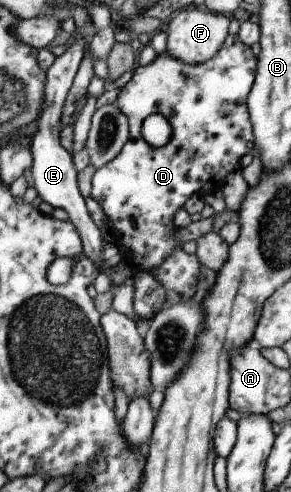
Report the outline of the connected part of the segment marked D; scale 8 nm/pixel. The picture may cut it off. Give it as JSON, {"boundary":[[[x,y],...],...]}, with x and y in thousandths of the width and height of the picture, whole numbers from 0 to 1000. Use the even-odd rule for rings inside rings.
{"boundary":[[[780,69],[746,108],[698,128],[649,132],[567,104],[509,130],[450,142],[450,161],[412,177],[392,211],[436,240],[443,283],[375,331],[323,348],[306,400],[337,413],[364,449],[381,453],[392,494],[419,498],[409,506],[423,526],[457,549],[522,549],[601,504],[622,502],[591,480],[605,465],[591,455],[595,435],[711,372],[763,382],[784,356],[821,343],[828,319],[863,313],[873,283],[845,197],[873,163],[876,138],[880,116],[859,96],[828,87],[811,69]],[[526,228],[560,234],[588,256],[588,287],[553,303],[519,303],[481,276],[488,246]]]}

